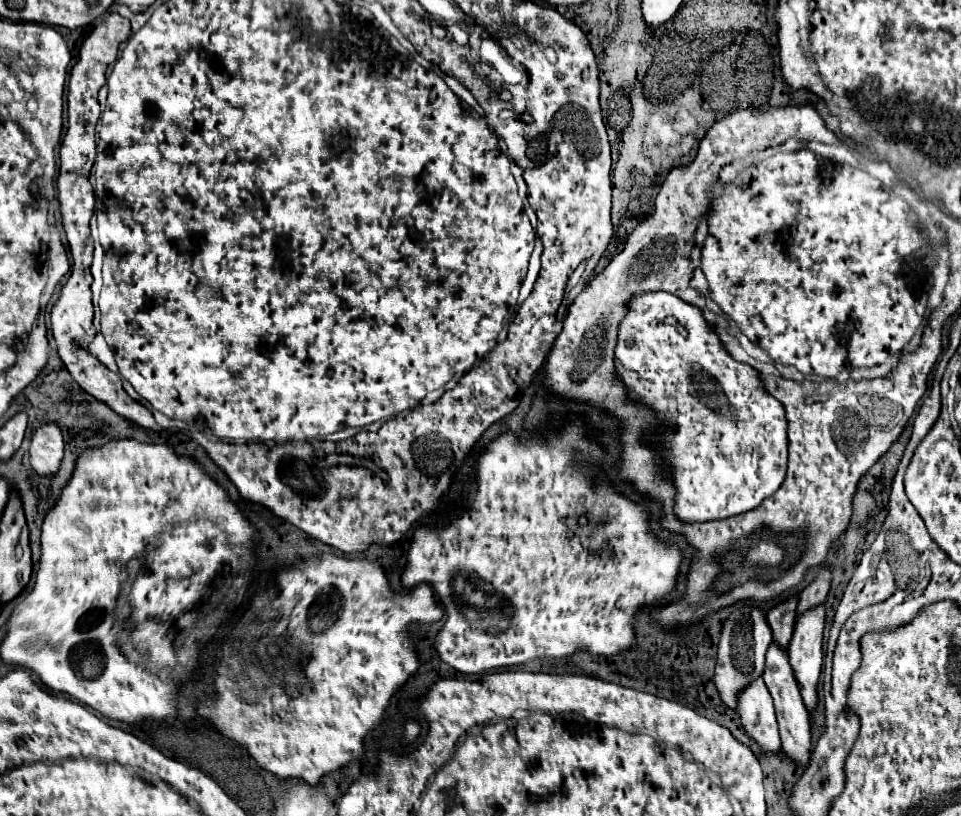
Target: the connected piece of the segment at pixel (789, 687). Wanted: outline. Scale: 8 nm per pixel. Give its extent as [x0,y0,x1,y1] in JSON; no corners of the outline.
[763,643,811,767]

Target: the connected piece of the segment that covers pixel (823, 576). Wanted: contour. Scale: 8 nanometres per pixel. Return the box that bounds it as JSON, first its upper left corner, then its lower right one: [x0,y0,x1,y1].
[797,567,831,615]

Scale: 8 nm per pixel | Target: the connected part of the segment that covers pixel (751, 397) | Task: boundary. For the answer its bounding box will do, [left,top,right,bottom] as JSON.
[615,291,787,523]

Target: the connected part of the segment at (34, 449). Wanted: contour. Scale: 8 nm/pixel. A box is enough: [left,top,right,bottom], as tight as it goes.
[29,423,63,477]

